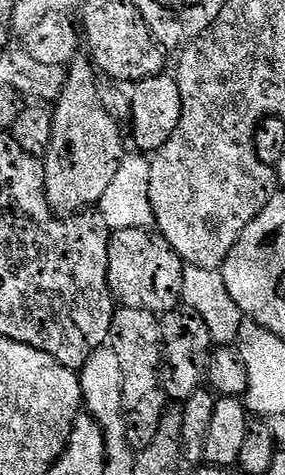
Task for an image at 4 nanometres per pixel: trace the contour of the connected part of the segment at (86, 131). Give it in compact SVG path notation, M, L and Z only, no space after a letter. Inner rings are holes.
M80 56L75 59L67 67L68 79L66 80L66 84L62 88L62 92L60 93L59 100L54 103L54 113L52 116L52 123L54 124L54 132L52 133L52 139L50 140L50 148L48 149L46 157L43 159L44 163L44 195L48 198L48 205L52 207L53 211L57 215L67 216L70 214L79 214L81 212L87 211L88 206L92 206L96 201L99 200L100 197L103 196L104 193L109 193L112 190L112 182L115 178L118 177L121 169L122 163L120 161L124 158L124 142L120 139L120 126L118 123L112 119L112 114L107 110L106 107L100 103L100 90L96 87L96 78L98 79L98 71L93 65L91 61L87 57Z

